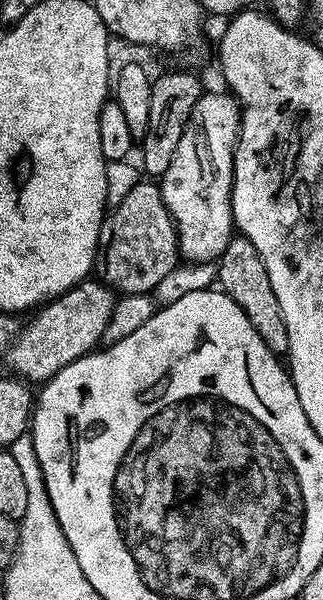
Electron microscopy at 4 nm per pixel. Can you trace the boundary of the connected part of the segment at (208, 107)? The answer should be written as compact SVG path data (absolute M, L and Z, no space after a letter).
M222 91L222 93L202 92L200 99L197 100L193 108L193 113L189 117L189 122L185 125L185 130L179 139L179 147L175 151L175 155L167 167L167 171L159 178L161 194L165 200L165 206L169 209L170 215L173 216L173 221L177 225L179 253L186 262L216 262L227 247L229 241L235 236L235 226L233 224L233 156L237 150L237 137L239 134L241 134L241 106L237 104L236 97L225 91Z

